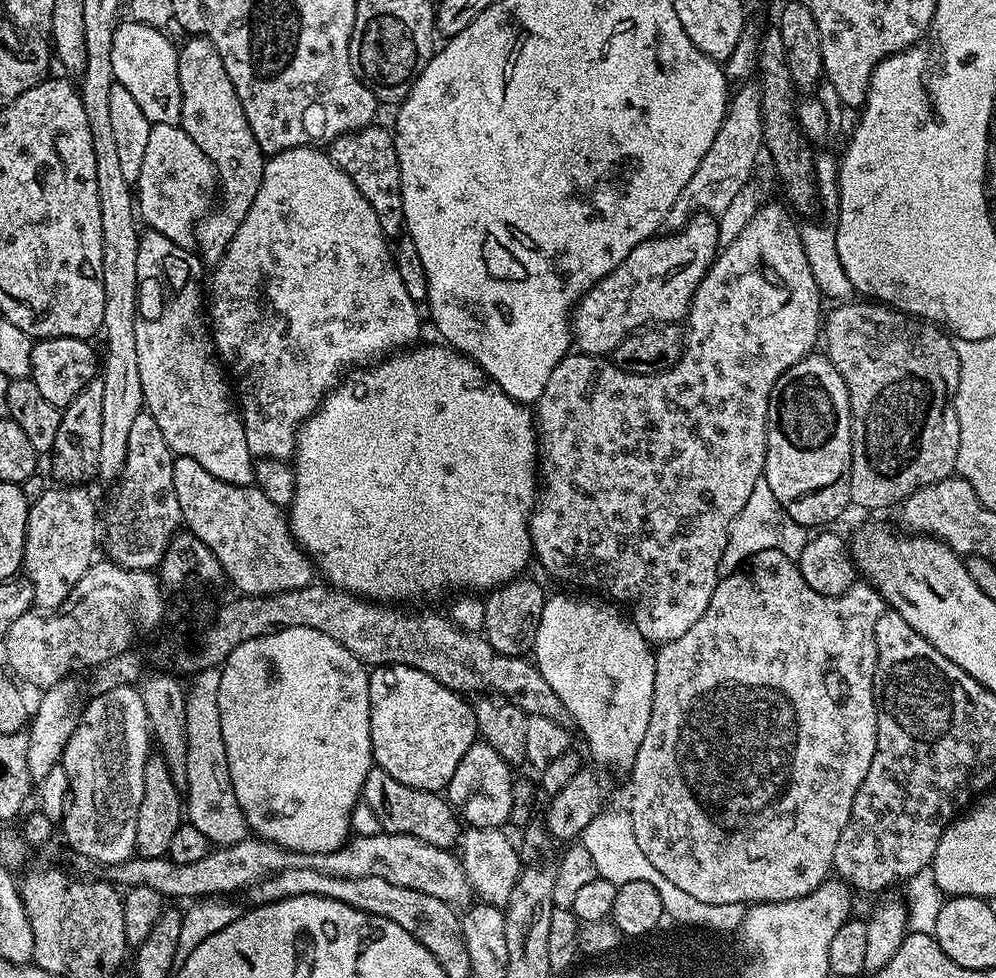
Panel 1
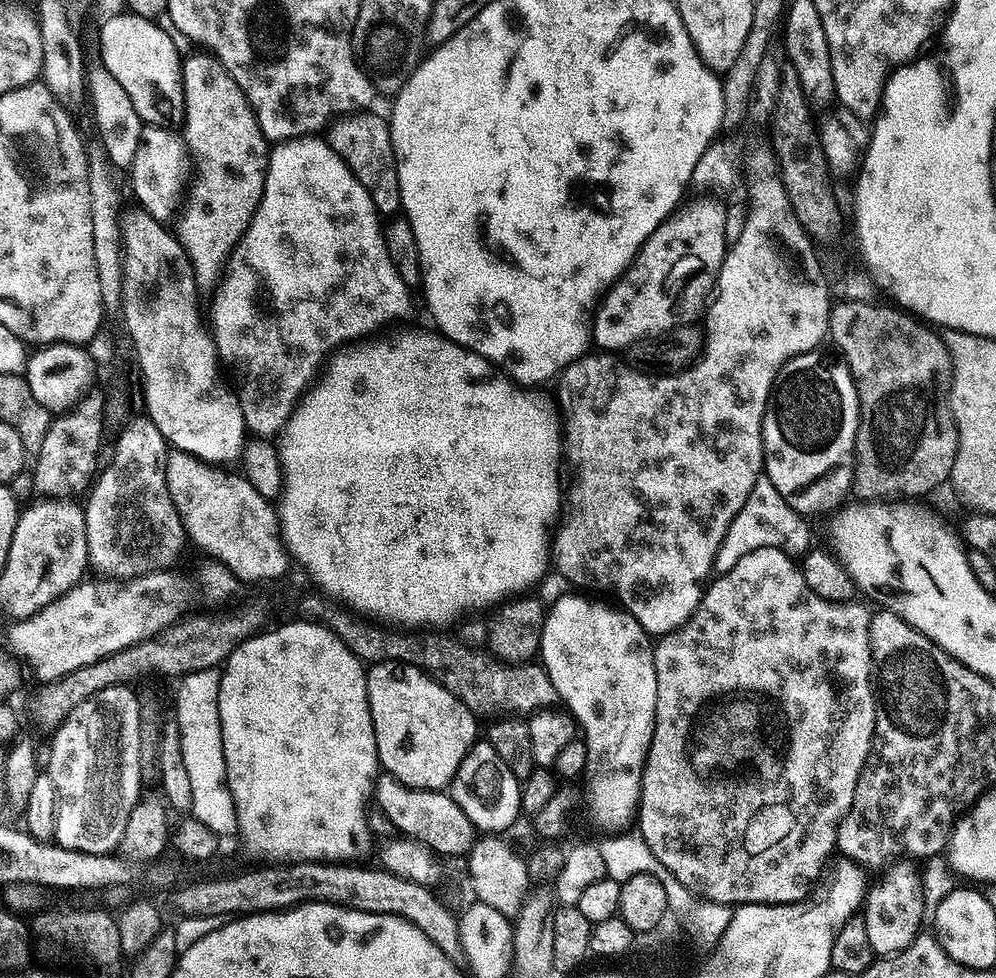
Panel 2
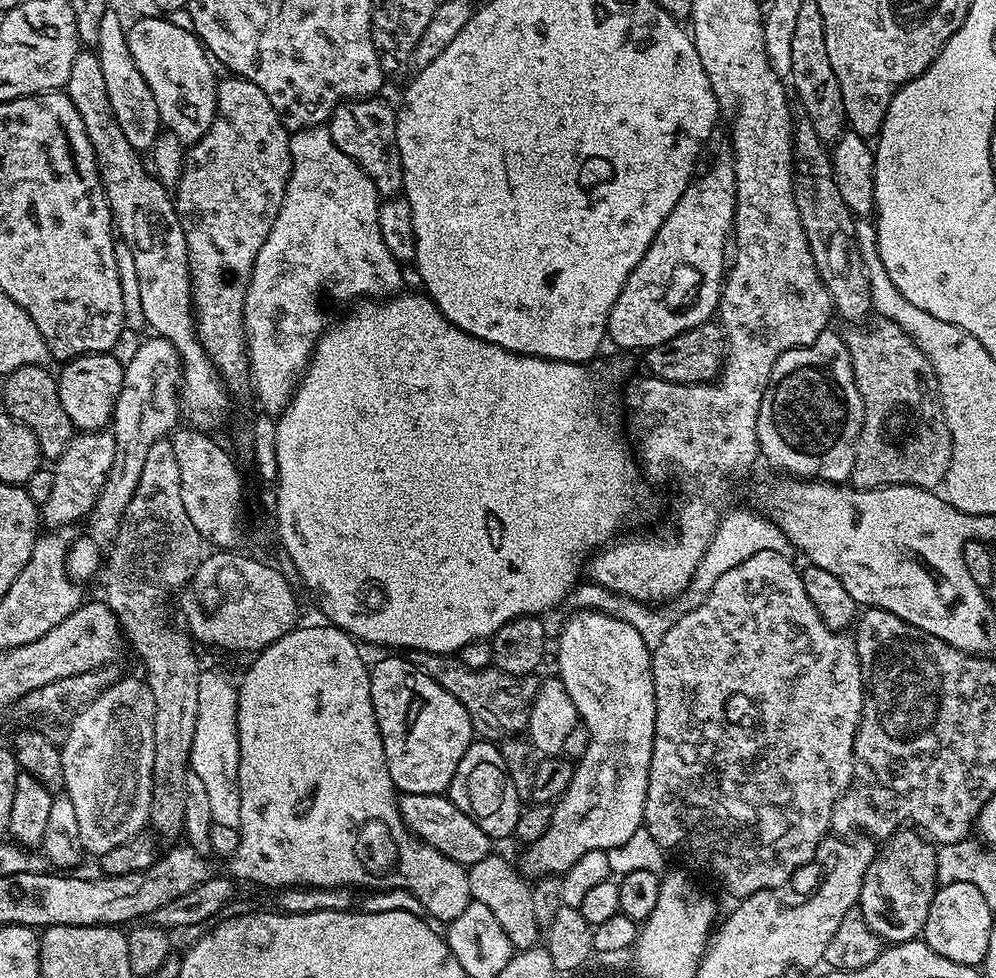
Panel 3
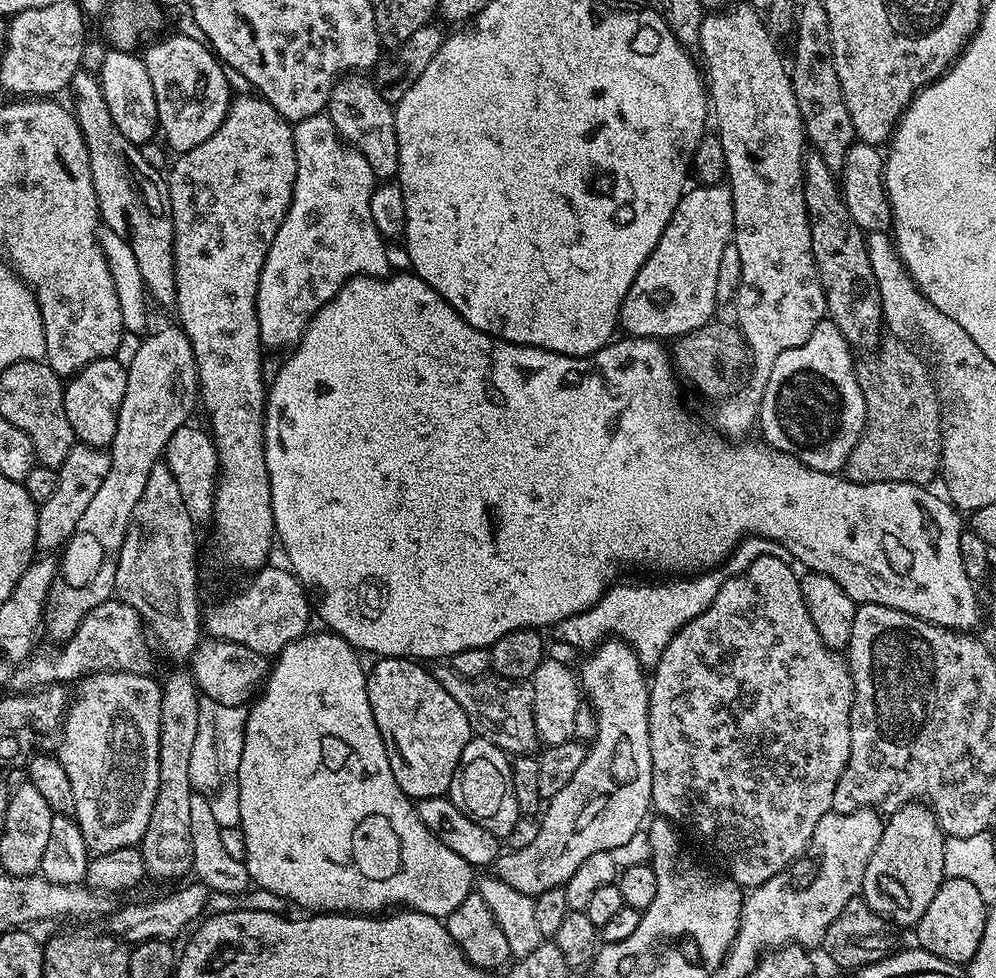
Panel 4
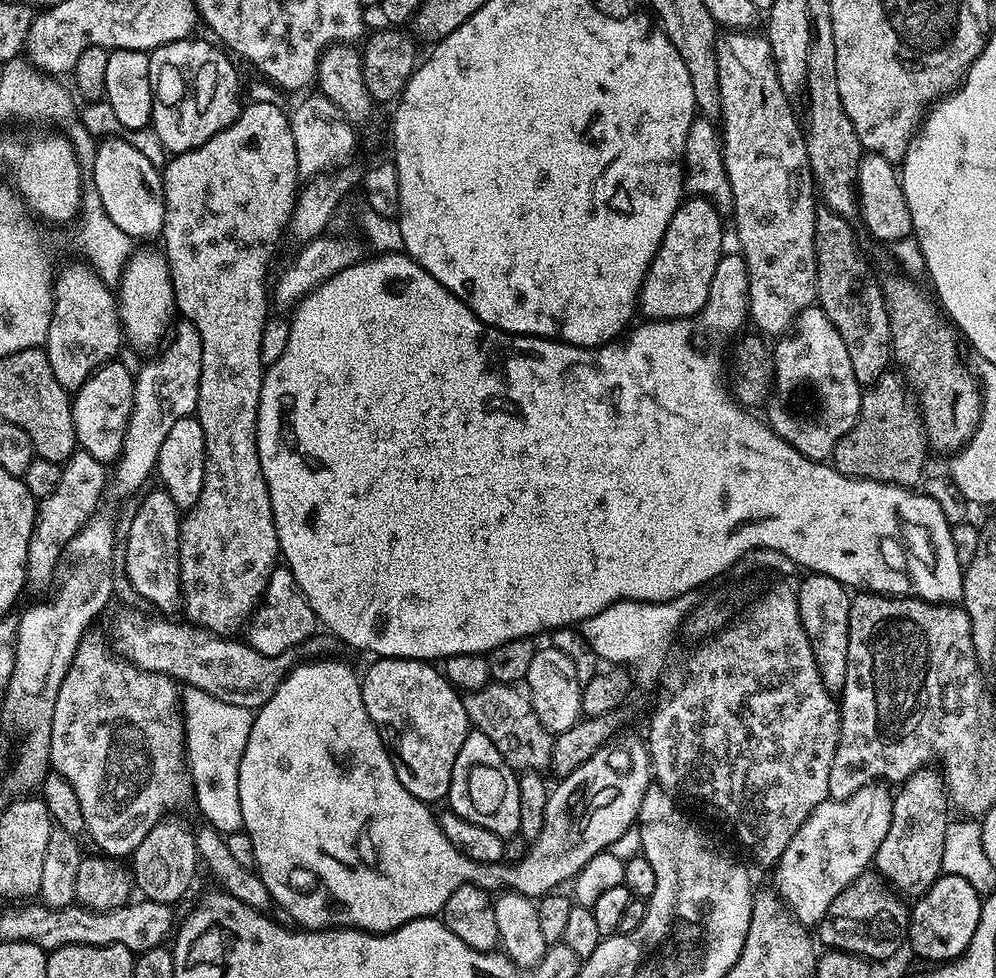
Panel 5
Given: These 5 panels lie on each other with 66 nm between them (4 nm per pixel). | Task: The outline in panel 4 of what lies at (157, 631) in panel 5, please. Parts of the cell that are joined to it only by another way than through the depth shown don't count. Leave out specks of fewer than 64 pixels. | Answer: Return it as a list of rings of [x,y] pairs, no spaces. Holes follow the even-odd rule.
[[[119,598],[107,600],[102,602],[102,606],[94,606],[94,610],[90,610],[90,614],[86,614],[86,618],[82,618],[82,622],[74,630],[70,639],[63,641],[59,646],[52,646],[56,648],[48,648],[40,652],[44,660],[40,660],[40,664],[36,664],[36,680],[42,680],[46,686],[50,684],[67,685],[68,680],[76,682],[85,676],[91,676],[94,672],[147,673],[148,667],[152,664],[152,652],[148,649],[148,640],[150,644],[146,625],[134,610],[134,606],[125,604]],[[204,638],[192,651],[190,671],[197,689],[207,699],[226,706],[244,706],[257,695],[263,685],[270,671],[270,660],[254,650],[246,650],[246,646],[238,646],[238,642]]]

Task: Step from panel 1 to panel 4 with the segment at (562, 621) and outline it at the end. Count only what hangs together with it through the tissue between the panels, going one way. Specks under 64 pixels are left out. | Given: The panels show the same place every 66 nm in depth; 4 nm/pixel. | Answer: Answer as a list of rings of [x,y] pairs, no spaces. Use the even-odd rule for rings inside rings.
[[[615,638],[605,639],[595,645],[588,655],[592,656],[586,657],[584,665],[578,668],[578,683],[596,715],[596,738],[591,741],[582,766],[575,770],[574,778],[547,801],[539,817],[538,838],[513,852],[505,851],[494,865],[495,876],[506,882],[506,886],[514,886],[514,890],[533,898],[544,891],[563,888],[570,874],[574,874],[574,870],[578,870],[578,866],[582,866],[590,854],[611,853],[634,838],[634,834],[645,827],[652,808],[652,759],[648,733],[650,684],[646,679],[645,665],[640,663],[636,651],[626,641]]]

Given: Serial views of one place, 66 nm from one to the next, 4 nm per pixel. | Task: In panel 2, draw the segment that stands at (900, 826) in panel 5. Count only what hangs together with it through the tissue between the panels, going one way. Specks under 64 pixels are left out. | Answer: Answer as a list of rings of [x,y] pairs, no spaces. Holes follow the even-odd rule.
[[[902,862],[889,863],[887,867],[879,873],[881,876],[878,877],[873,884],[871,881],[862,905],[862,915],[864,918],[864,925],[866,926],[866,934],[870,938],[870,946],[872,947],[873,953],[880,958],[893,956],[895,952],[900,952],[906,946],[910,946],[912,939],[921,931],[920,923],[922,923],[923,920],[925,923],[926,920],[921,869],[919,867],[916,869],[912,864],[898,863]]]

